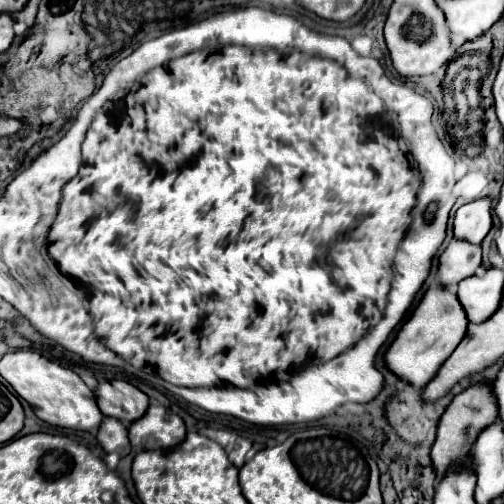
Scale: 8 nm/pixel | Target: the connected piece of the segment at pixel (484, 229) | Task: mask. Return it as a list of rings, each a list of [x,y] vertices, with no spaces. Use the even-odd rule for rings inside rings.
[[[478,198],[474,202],[468,202],[456,210],[454,220],[454,236],[460,240],[470,240],[474,244],[480,244],[482,238],[492,228],[492,216],[490,216],[490,198]]]

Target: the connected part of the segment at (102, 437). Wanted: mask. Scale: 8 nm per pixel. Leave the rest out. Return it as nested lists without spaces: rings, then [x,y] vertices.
[[[104,416],[100,428],[98,428],[98,434],[96,434],[100,446],[106,450],[106,452],[128,452],[130,450],[130,442],[128,442],[128,430],[126,426],[120,422],[120,420],[114,420],[114,418],[108,418]]]

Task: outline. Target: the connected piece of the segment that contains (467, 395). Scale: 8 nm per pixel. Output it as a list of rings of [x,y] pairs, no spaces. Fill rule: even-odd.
[[[488,380],[478,382],[470,388],[466,388],[464,392],[460,392],[458,396],[454,396],[454,400],[446,408],[444,416],[440,418],[436,442],[432,446],[432,464],[434,464],[436,474],[442,476],[442,472],[446,472],[444,468],[454,460],[466,460],[472,444],[478,438],[478,432],[482,428],[486,428],[486,424],[492,424],[494,418],[498,418],[498,402],[496,402],[492,382],[488,382]]]

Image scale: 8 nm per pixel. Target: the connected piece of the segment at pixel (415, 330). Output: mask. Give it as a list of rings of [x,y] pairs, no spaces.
[[[432,284],[424,294],[420,306],[414,310],[412,318],[404,324],[404,328],[400,328],[396,340],[388,348],[386,364],[396,376],[408,380],[410,384],[426,386],[432,376],[436,376],[444,360],[456,350],[456,346],[466,334],[466,328],[468,318],[458,296],[442,284]]]

